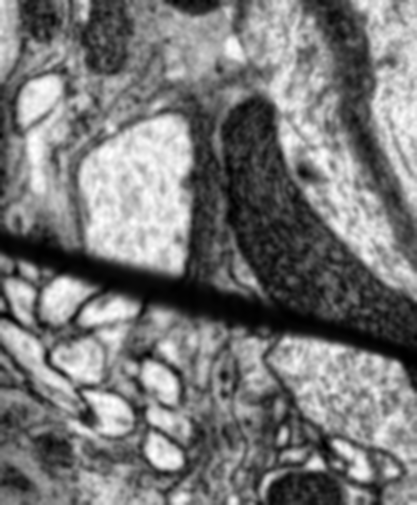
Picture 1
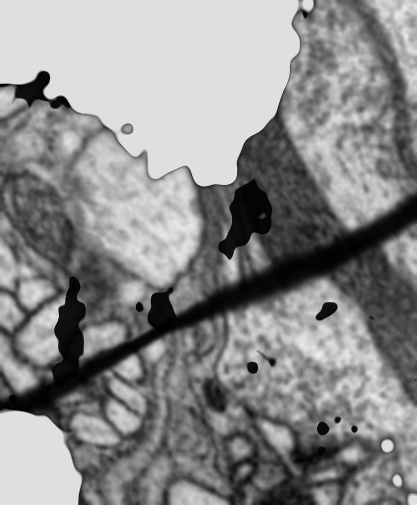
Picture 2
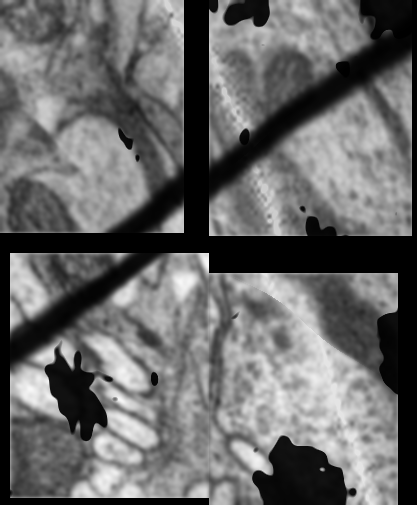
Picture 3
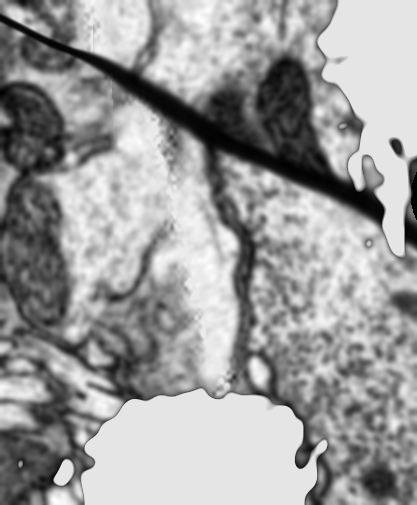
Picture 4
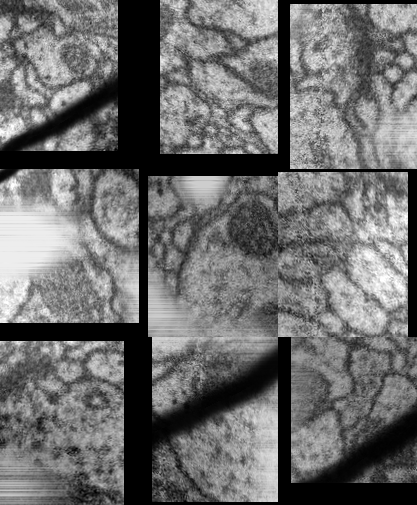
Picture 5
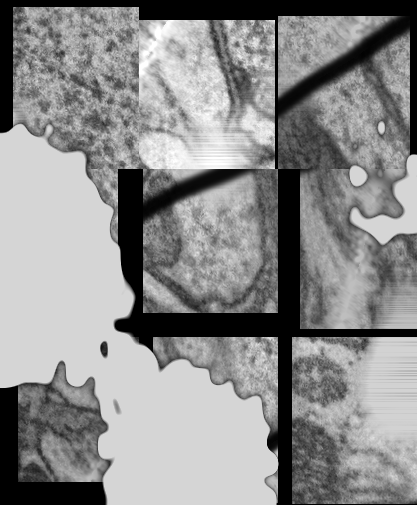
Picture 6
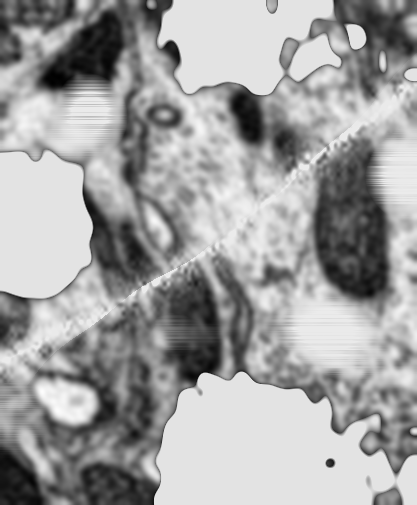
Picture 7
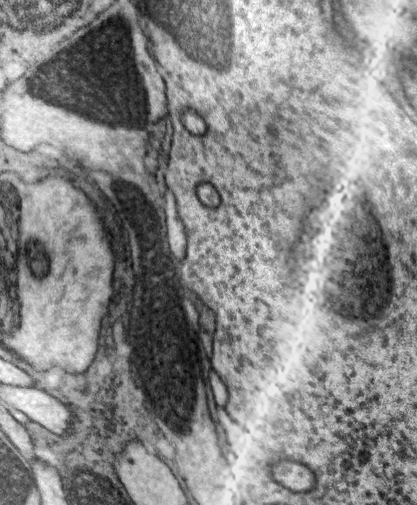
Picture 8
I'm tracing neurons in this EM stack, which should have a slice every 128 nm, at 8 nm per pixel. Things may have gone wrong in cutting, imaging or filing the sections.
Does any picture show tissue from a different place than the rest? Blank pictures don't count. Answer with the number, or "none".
5

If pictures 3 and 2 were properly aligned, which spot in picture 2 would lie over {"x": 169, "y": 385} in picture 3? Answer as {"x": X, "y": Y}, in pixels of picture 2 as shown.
{"x": 146, "y": 364}

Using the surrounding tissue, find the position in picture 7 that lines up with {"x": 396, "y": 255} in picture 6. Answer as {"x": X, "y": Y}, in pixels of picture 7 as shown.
{"x": 263, "y": 280}

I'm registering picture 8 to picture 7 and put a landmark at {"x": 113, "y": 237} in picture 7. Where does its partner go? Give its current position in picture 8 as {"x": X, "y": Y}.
{"x": 142, "y": 239}

